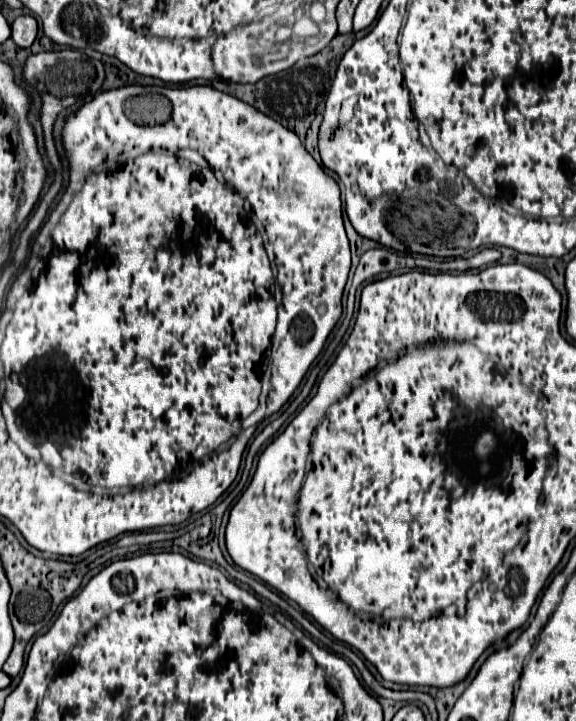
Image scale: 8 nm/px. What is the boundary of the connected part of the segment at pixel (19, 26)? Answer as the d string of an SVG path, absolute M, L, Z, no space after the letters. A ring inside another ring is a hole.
M19 16L11 24L11 38L17 46L29 48L37 36L37 20L33 16Z

